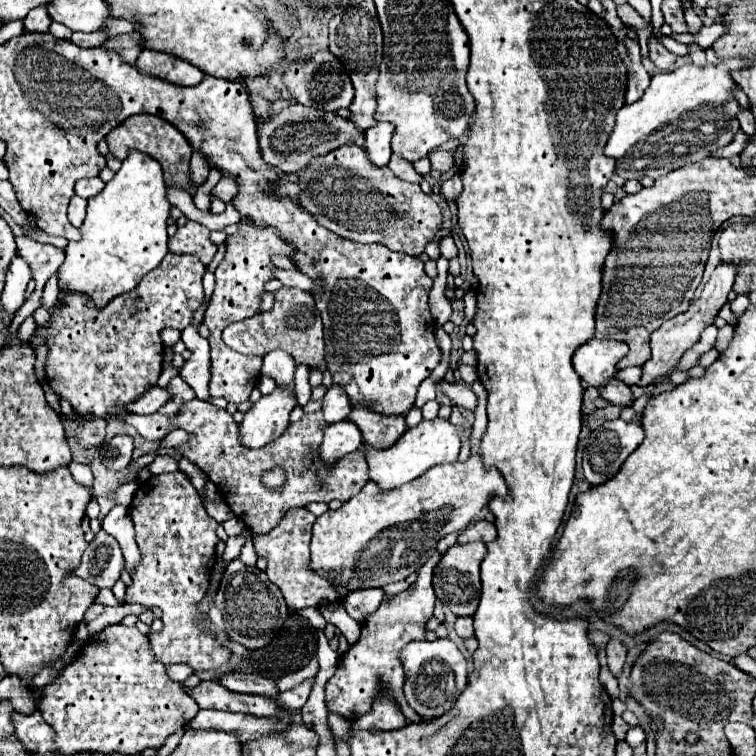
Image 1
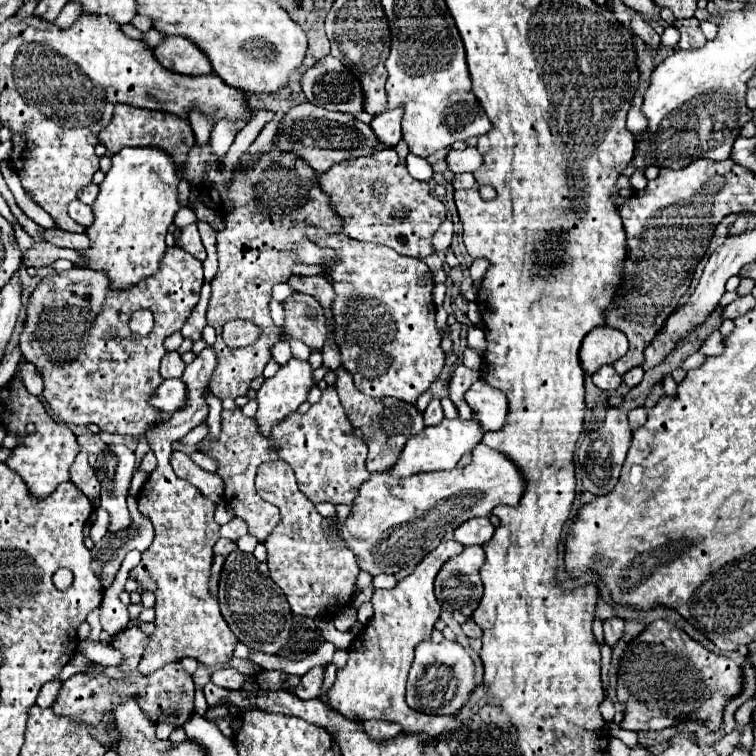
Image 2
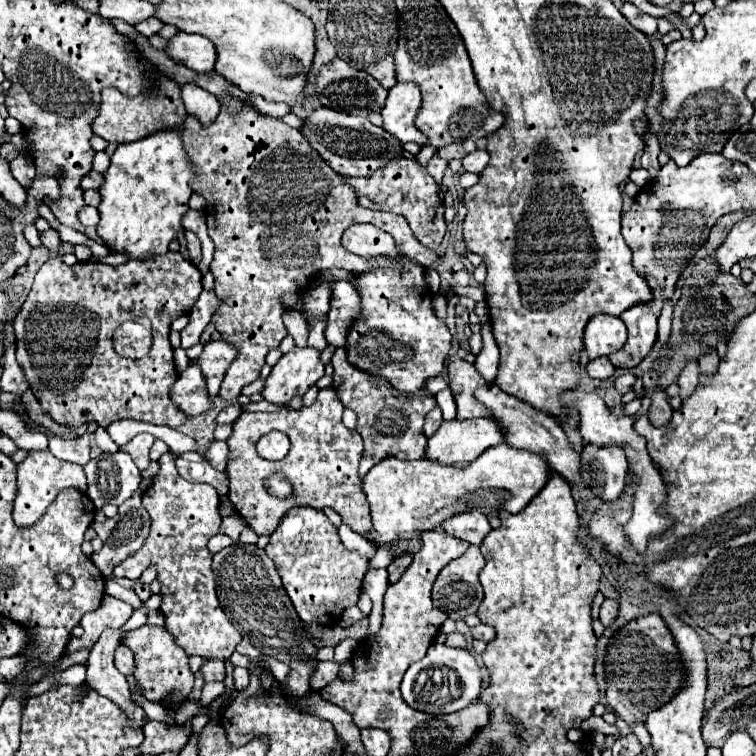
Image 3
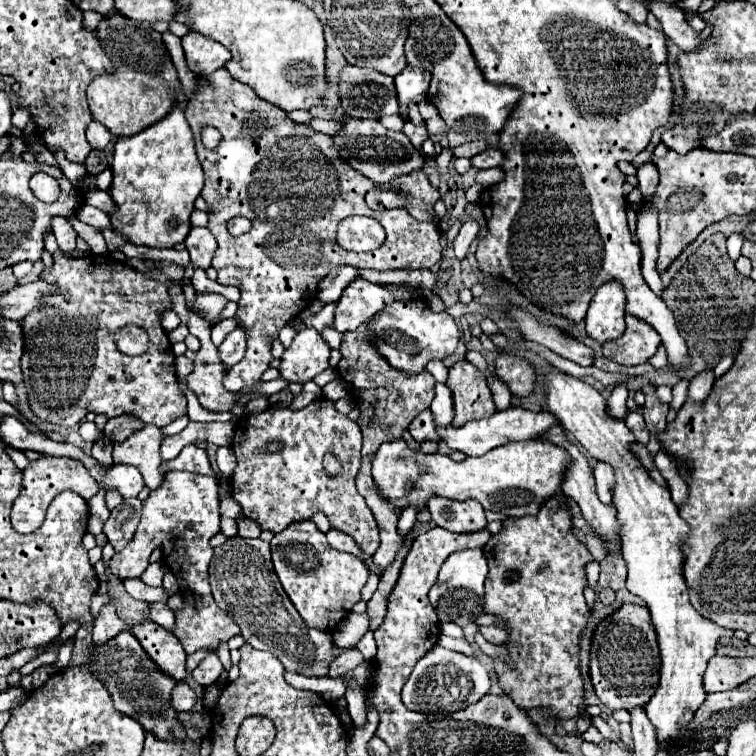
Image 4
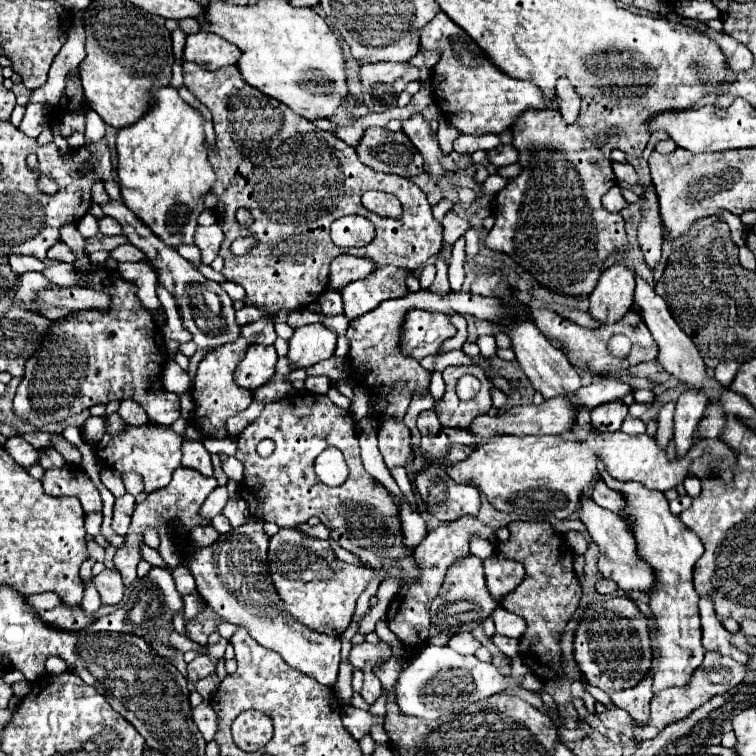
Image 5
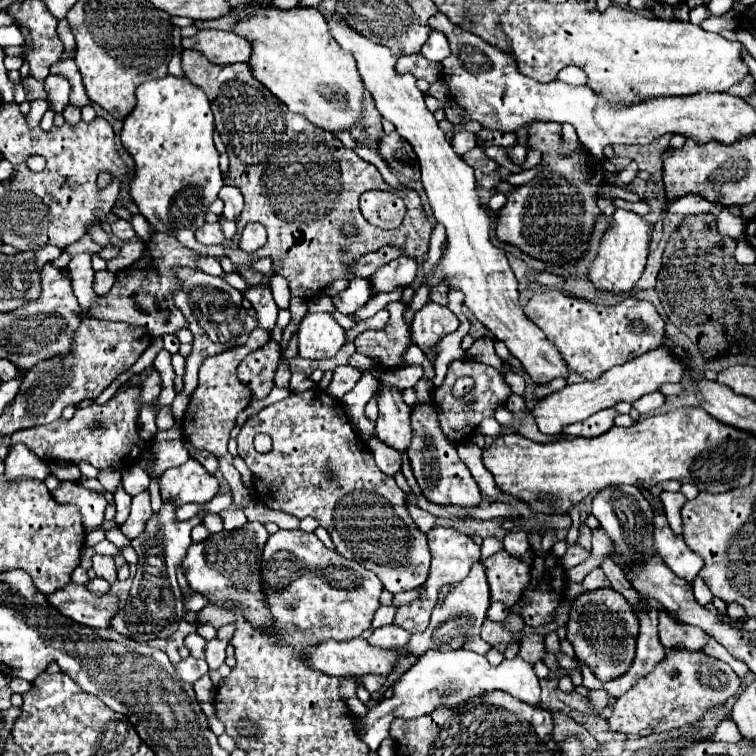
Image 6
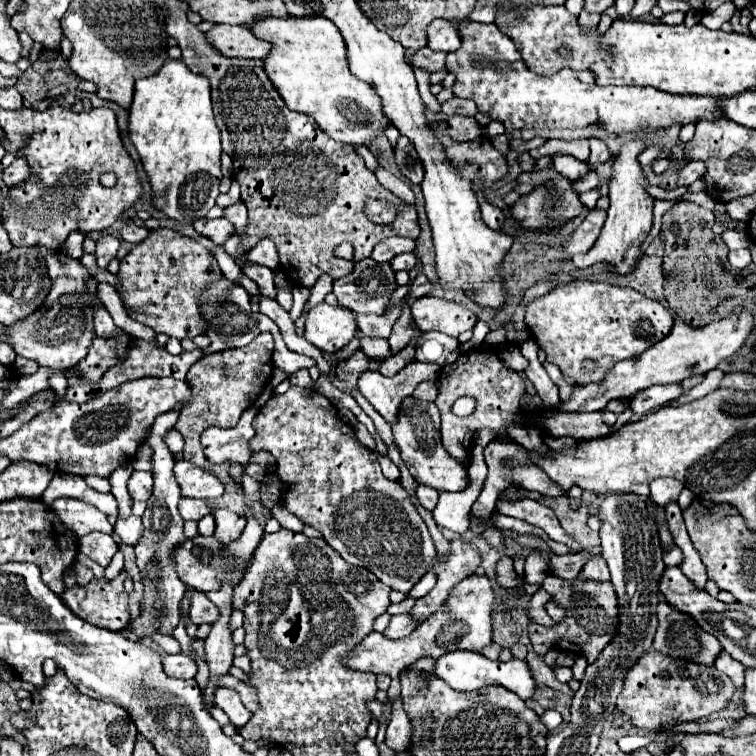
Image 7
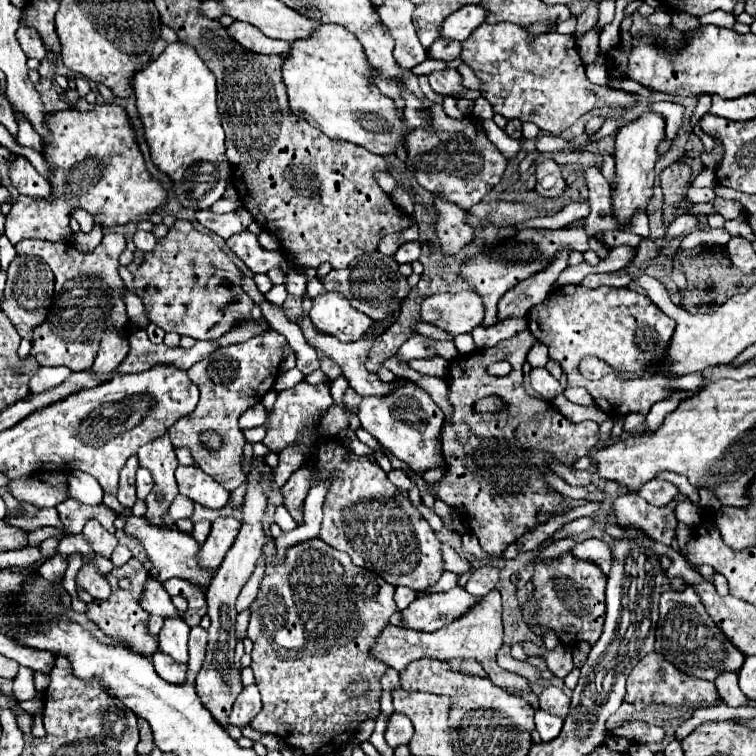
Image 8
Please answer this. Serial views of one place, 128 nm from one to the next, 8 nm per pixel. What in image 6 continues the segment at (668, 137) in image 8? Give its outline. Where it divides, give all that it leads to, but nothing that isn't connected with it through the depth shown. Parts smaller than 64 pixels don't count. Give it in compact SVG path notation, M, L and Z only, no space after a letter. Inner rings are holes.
M632 161L623 171L616 175L613 185L622 188L624 185L632 182L632 180L636 177L637 170L637 162Z

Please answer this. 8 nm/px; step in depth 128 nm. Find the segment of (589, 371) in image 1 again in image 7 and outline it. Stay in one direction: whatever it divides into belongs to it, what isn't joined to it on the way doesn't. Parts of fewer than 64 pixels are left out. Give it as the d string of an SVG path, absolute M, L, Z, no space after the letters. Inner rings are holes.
M630 140L622 146L622 152L614 160L614 174L610 180L610 194L608 194L610 208L608 208L606 224L604 224L596 244L586 254L576 254L572 258L576 268L584 270L594 264L610 264L612 272L628 276L638 266L638 262L642 258L640 246L652 228L652 206L654 206L654 198L646 192L648 180L644 178L644 172L636 160L636 156L644 148L646 146L640 140Z

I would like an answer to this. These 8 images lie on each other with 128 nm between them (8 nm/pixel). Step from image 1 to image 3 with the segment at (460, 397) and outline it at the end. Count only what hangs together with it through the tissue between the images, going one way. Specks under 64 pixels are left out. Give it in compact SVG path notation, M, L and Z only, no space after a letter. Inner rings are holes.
M496 384L480 386L476 390L476 400L482 402L484 406L488 406L490 418L500 418L500 422L504 422L504 434L508 434L506 444L510 444L514 448L526 448L526 450L532 450L536 454L544 454L548 458L550 468L556 470L562 478L566 478L572 484L582 482L580 454L570 448L570 442L568 442L562 426L552 416L548 416L544 412L538 412L532 406L528 406L526 402L520 402L518 398L502 392Z

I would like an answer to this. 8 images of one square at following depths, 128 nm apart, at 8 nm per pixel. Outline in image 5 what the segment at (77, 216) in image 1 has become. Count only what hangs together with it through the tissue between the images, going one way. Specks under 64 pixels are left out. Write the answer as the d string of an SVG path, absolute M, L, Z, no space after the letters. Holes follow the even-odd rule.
M104 216L104 218L100 218L100 220L98 220L98 228L100 228L100 232L102 232L104 236L122 234L122 226L120 226L116 220L108 218L108 216Z

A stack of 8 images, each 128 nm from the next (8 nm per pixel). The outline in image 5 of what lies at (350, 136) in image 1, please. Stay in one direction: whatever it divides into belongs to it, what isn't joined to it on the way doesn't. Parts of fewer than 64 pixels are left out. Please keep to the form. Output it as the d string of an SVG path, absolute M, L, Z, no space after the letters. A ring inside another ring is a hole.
M370 126L364 130L356 154L362 164L376 172L396 174L402 178L412 178L422 172L412 170L412 142L404 132Z

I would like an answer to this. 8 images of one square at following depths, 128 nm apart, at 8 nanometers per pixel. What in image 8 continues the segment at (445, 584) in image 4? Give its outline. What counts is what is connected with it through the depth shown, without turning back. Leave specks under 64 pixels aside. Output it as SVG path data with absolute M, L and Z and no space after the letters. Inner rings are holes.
M492 590L472 610L468 610L464 618L456 618L456 622L450 622L442 630L414 632L414 630L404 630L398 626L386 626L380 632L380 638L372 646L372 656L398 672L404 670L404 666L408 666L410 662L420 660L420 658L476 660L484 666L484 670L488 672L490 680L496 686L504 690L530 690L528 682L522 676L502 670L496 664L496 652L500 646L502 646L502 604L500 604L500 592Z

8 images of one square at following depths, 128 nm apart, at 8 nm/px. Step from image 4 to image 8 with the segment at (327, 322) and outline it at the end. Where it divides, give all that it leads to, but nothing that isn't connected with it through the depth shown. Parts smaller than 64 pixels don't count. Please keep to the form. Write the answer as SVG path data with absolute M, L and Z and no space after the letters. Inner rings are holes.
M372 252L356 258L356 262L352 262L346 270L332 270L322 284L330 292L340 292L356 310L370 316L372 320L388 318L392 310L410 294L406 278L398 274L396 260L380 252Z

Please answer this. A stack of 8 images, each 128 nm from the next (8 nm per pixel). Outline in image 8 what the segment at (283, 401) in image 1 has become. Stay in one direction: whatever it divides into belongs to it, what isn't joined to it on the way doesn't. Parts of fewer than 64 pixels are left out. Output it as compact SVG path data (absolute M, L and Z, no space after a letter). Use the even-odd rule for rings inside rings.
M326 292L314 298L310 318L316 330L322 334L332 334L340 342L356 342L372 326L368 316L354 310L350 302L336 292Z

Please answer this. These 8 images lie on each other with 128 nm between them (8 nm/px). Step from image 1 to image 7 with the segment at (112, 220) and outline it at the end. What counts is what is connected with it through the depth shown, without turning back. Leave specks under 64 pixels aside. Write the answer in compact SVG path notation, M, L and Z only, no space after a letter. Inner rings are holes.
M168 60L158 74L136 80L134 102L130 106L128 118L128 134L148 174L154 208L178 222L204 218L206 212L214 206L216 196L220 194L218 186L222 180L220 130L214 122L208 78L200 78L200 74L190 72L182 60ZM218 245L214 250L211 251L212 256L218 260L218 264L220 264L220 270L222 270L222 274L228 278L228 280L232 280L232 282L238 282L238 278L242 276L242 272L240 272L240 268L238 268L238 264L234 262L234 258L225 251L223 245Z

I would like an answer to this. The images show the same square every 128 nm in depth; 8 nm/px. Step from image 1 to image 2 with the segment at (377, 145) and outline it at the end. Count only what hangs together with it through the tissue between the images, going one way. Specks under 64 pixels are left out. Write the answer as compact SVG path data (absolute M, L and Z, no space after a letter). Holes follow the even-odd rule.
M400 108L396 110L386 110L384 114L374 116L374 120L370 122L370 128L374 130L376 138L386 144L388 148L394 148L400 140L402 140L402 132L400 132L400 122L402 122L402 112Z

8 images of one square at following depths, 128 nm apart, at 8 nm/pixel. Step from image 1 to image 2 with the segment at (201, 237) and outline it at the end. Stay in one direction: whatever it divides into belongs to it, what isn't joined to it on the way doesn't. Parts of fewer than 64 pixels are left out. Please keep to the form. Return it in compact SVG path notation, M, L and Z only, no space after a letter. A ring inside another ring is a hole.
M190 224L190 226L182 228L182 232L180 232L178 240L176 240L176 246L180 246L186 252L190 252L194 258L198 258L202 262L206 260L206 250L202 246L202 240L200 240L196 224Z

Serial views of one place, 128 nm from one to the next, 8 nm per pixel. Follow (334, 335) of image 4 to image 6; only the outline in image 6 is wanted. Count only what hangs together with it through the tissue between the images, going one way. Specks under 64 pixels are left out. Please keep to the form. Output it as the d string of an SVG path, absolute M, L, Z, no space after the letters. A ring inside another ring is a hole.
M398 288L396 292L390 292L390 294L378 294L378 298L370 298L360 310L356 310L356 314L354 314L354 322L358 324L358 322L362 322L362 320L366 320L366 318L372 318L378 310L382 310L388 302L392 302L392 300L400 300L402 298L402 288Z

